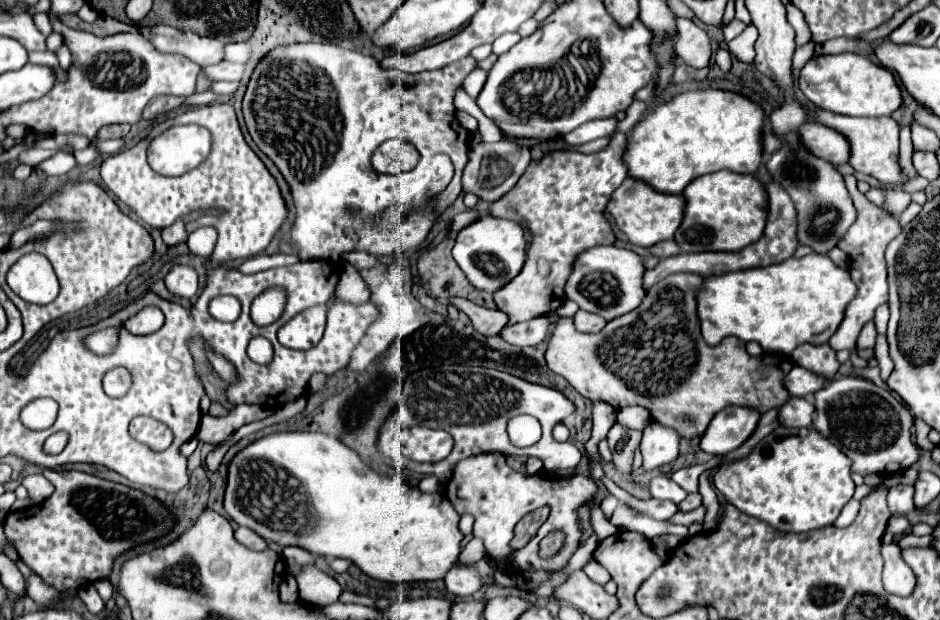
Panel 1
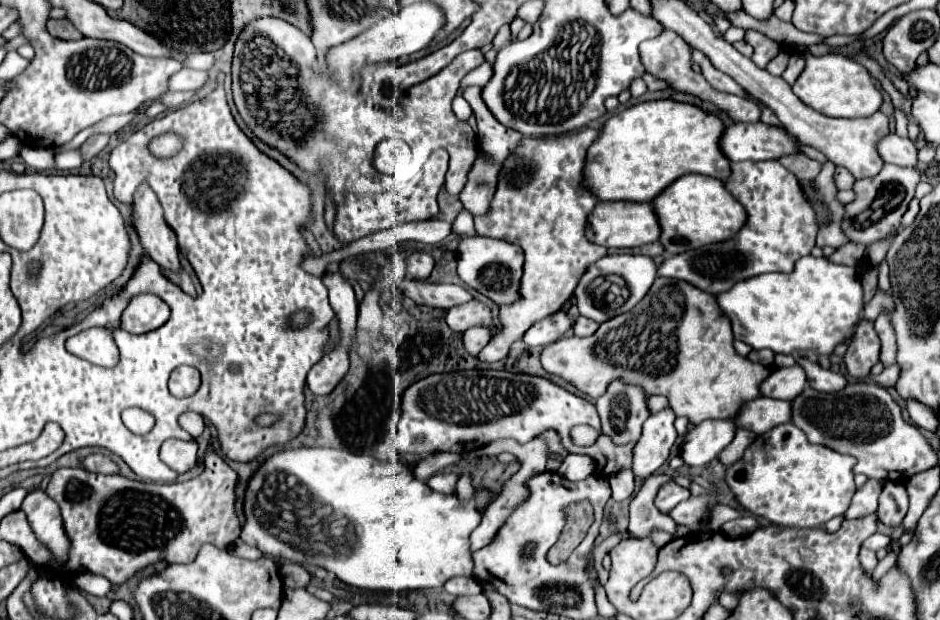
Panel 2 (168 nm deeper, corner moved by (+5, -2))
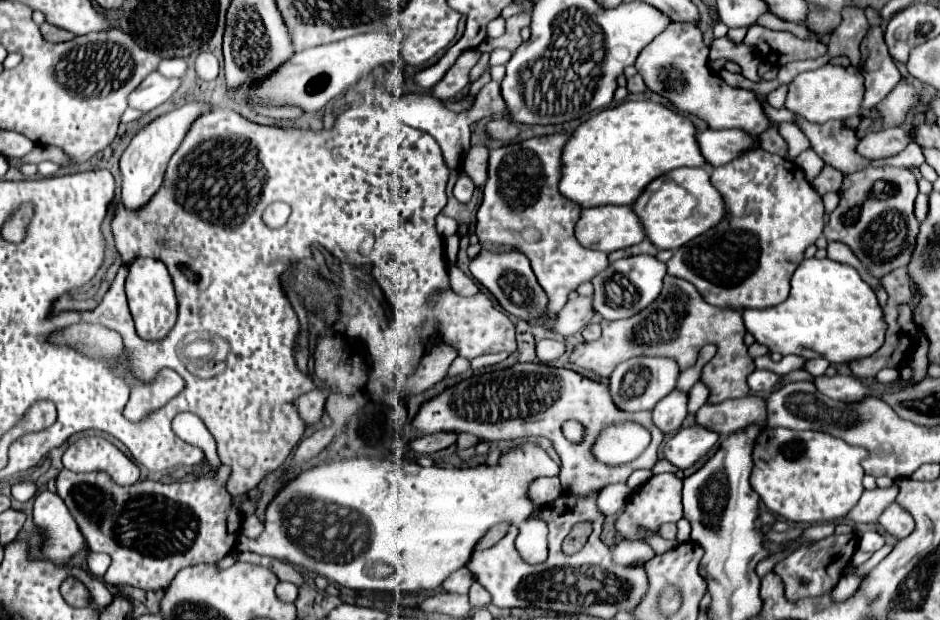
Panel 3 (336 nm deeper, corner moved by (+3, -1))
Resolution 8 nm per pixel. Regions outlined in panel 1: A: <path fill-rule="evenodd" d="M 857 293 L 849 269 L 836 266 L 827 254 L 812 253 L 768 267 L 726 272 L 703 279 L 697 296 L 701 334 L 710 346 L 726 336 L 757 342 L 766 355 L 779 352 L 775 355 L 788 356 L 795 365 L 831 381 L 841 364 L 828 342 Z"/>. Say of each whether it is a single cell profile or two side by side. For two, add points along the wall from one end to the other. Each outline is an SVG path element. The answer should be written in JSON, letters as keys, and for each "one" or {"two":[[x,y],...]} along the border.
{"A":{"two":[[827,343],[820,345],[798,345],[788,356]]}}

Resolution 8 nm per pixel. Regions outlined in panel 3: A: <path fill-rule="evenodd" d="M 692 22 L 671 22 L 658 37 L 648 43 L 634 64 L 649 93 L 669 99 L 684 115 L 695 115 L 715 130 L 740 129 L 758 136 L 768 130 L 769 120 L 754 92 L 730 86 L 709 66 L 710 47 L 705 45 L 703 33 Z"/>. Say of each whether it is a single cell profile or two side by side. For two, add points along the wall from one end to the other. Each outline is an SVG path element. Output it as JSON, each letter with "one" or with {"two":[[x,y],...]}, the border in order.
{"A":"one"}

